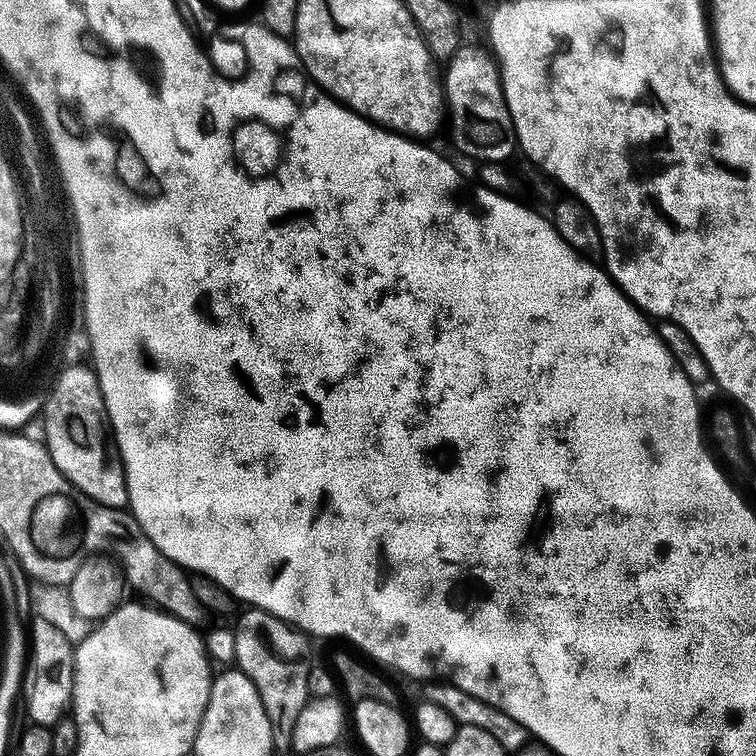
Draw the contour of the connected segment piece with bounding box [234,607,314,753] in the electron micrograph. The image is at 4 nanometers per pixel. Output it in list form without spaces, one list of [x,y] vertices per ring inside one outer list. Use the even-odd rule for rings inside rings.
[[[249,607],[242,612],[239,613],[240,621],[234,625],[234,664],[254,682],[258,698],[262,698],[266,718],[270,718],[273,749],[277,753],[287,753],[292,747],[294,722],[298,722],[298,714],[302,714],[310,699],[308,675],[314,664],[308,661],[309,637],[301,629],[293,628],[260,608]]]

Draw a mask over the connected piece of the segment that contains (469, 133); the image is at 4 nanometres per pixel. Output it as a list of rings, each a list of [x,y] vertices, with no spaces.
[[[465,43],[447,61],[442,72],[446,110],[450,115],[450,124],[456,133],[452,140],[456,148],[465,157],[477,162],[508,162],[512,151],[517,151],[516,131],[506,106],[504,87],[500,81],[500,66],[496,57],[487,47],[475,48]]]

